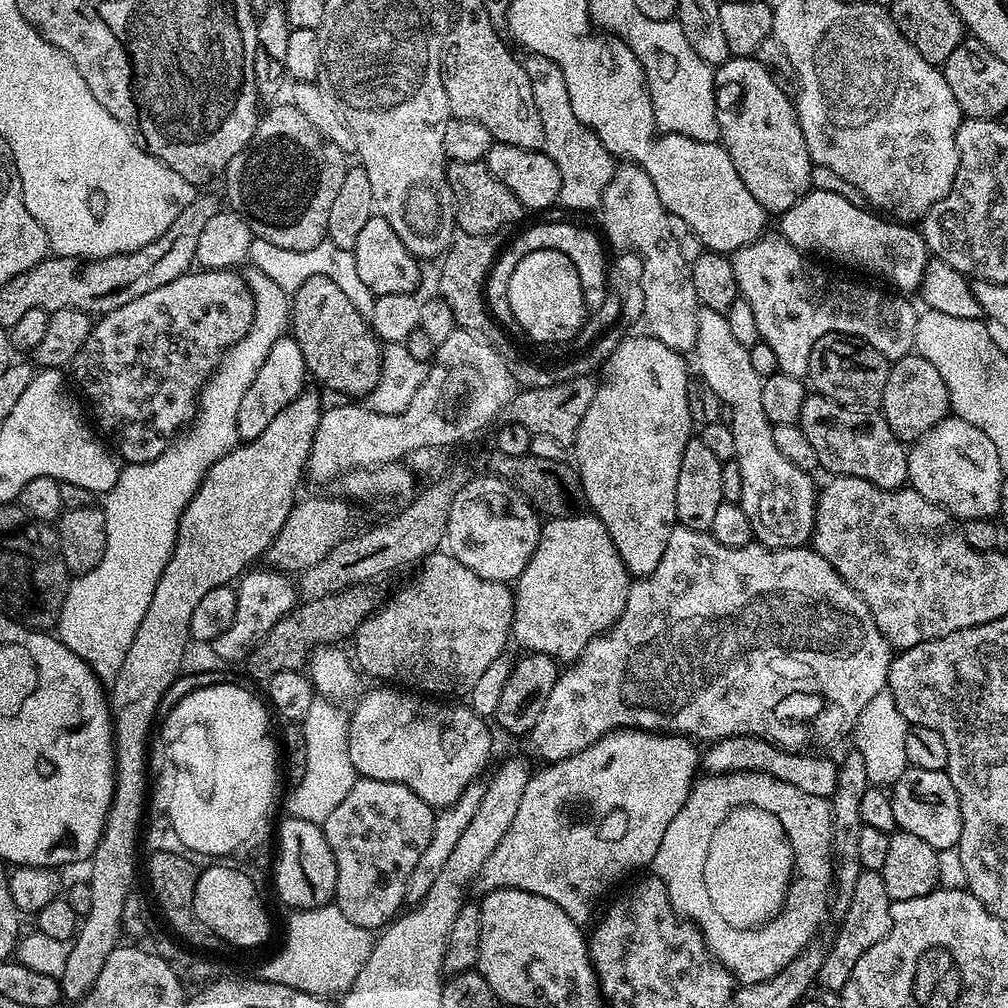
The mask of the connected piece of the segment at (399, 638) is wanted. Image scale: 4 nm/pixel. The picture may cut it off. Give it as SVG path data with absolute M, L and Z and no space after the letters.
M437 550L424 557L419 568L420 573L405 588L398 589L389 600L387 597L382 606L367 616L362 626L358 626L354 637L355 663L361 673L369 672L380 679L377 681L391 682L420 694L467 693L474 682L486 674L490 662L501 659L508 640L510 644L513 589L505 581L487 580L474 574L474 570L462 566L462 562L444 550Z

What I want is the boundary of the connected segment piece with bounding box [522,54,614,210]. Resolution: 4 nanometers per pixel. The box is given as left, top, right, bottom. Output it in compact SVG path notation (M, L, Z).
M528 54L525 57L522 63L532 83L534 102L542 118L542 151L552 159L554 166L558 166L558 174L562 174L559 203L568 208L599 209L604 188L613 174L614 158L592 130L578 118L578 114L574 114L570 96L566 94L566 80L562 78L562 70L557 64L545 56Z

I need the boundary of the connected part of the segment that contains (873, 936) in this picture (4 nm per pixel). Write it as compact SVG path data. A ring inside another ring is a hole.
M863 871L855 883L854 894L850 899L849 908L839 919L840 929L836 932L836 941L827 945L828 953L822 962L819 986L832 994L838 994L850 982L850 974L854 974L854 966L858 966L858 958L870 950L892 929L892 906L894 901L886 894L886 882L882 882L879 872Z

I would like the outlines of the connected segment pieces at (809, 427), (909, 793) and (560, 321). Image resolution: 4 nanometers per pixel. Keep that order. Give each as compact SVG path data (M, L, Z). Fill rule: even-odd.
M808 394L798 423L810 446L814 446L814 454L818 454L820 468L828 474L862 478L879 488L903 488L908 484L905 441L896 437L879 411L848 408L825 396Z
M909 766L896 783L891 785L890 795L894 818L903 831L918 834L922 842L930 842L930 846L937 850L959 845L962 830L960 796L954 790L947 771L935 772Z
M533 248L525 253L510 275L509 302L512 307L513 321L517 325L520 323L521 330L528 332L528 336L532 340L566 339L571 341L574 334L580 331L586 319L584 300L586 300L586 293L582 290L582 286L576 282L574 262L570 262L564 252Z

